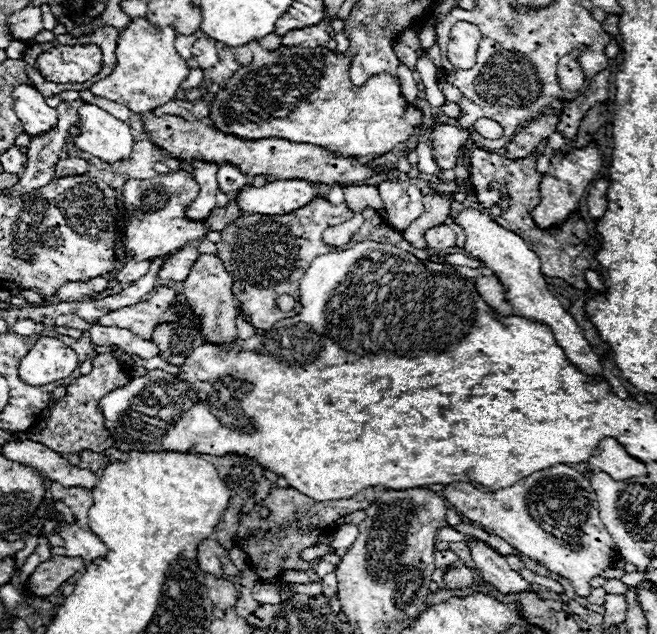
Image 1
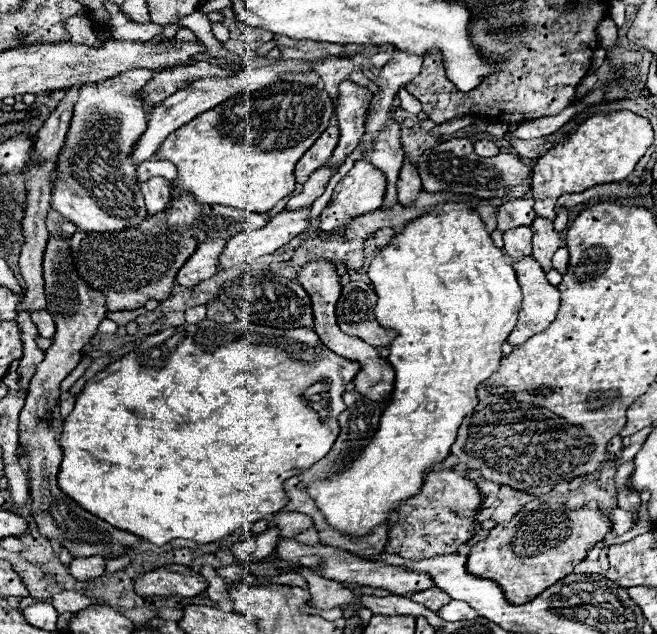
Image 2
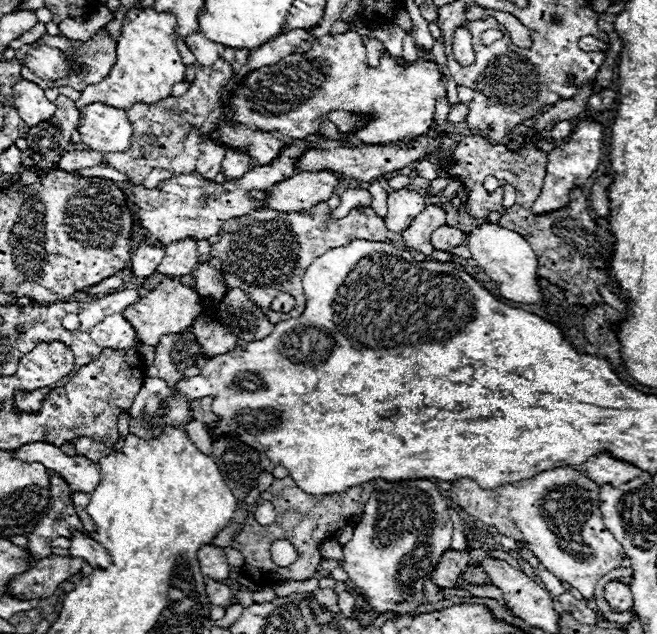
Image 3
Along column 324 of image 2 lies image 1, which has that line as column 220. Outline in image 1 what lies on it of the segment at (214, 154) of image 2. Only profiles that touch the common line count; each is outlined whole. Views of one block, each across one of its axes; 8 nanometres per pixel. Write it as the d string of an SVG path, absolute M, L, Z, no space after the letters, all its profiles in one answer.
M250 42L248 48L254 54L252 64L238 68L234 76L224 84L216 102L212 102L210 118L218 130L228 134L238 134L240 138L284 138L290 142L306 142L316 144L332 152L340 152L344 156L382 156L390 152L396 144L406 142L410 136L418 134L424 122L424 114L420 112L416 102L406 102L400 84L388 72L374 74L366 80L364 86L354 86L348 74L352 58L328 50L326 46L318 46L316 50L304 48L288 48L288 50L264 50L258 42Z

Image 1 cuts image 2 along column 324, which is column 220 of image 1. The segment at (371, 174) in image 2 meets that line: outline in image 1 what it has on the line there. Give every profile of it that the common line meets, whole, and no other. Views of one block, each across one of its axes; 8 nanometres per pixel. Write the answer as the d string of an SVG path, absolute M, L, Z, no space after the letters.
M170 172L170 174L158 174L156 178L144 180L128 180L124 184L124 206L126 206L126 238L124 246L128 254L132 254L136 260L144 258L156 258L166 256L180 246L186 246L194 240L200 240L206 236L206 232L220 232L226 228L226 224L240 218L240 208L236 198L232 198L224 208L214 206L210 216L206 220L190 220L186 218L186 206L190 206L200 194L198 182L190 172Z

